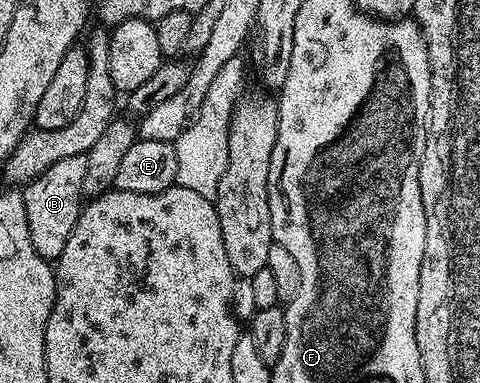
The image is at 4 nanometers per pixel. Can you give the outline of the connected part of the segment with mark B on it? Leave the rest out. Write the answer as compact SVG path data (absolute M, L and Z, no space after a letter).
M72 155L69 159L61 159L53 163L39 177L26 182L22 190L25 199L25 215L29 219L29 239L33 239L33 247L37 247L37 255L46 261L54 262L65 251L65 243L69 243L69 235L73 235L73 227L79 218L79 211L85 204L83 184L87 159L84 155Z

